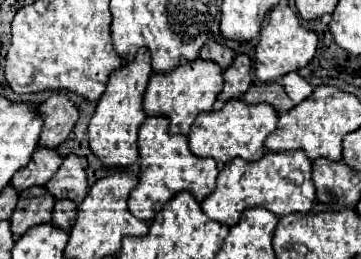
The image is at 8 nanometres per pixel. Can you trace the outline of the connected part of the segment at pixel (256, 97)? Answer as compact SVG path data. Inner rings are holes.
M257 83L251 85L251 89L241 97L245 103L255 105L255 103L269 103L275 111L283 109L293 109L293 101L287 97L285 89L279 83Z

